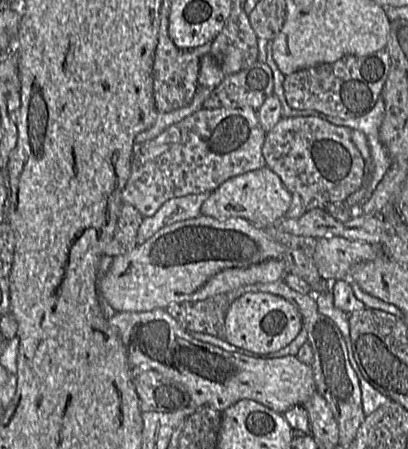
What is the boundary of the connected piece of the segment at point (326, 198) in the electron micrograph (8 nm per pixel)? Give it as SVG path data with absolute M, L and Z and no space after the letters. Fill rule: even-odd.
M315 116L282 117L270 131L266 132L265 140L262 146L262 154L265 159L265 166L279 176L283 185L291 194L297 194L299 196L304 208L307 211L315 208L324 209L328 203L343 202L347 197L357 191L364 183L365 161L351 140L351 129L345 126L334 125Z

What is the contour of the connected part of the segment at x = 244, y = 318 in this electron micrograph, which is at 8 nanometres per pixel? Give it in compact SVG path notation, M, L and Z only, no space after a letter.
M254 292L243 294L228 308L223 339L238 348L257 354L267 354L288 345L301 330L301 316L290 302L274 294Z

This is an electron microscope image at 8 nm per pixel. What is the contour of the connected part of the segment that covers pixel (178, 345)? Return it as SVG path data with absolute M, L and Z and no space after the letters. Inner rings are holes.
M163 308L145 312L117 312L108 319L108 324L119 335L131 367L152 369L182 384L191 397L191 405L198 409L211 407L222 412L238 401L253 400L283 414L295 405L304 405L316 391L310 365L300 362L296 356L256 358L228 352L193 338L191 332Z

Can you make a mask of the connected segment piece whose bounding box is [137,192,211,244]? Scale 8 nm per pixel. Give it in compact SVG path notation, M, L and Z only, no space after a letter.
M194 193L167 200L154 215L143 218L137 232L138 244L167 225L199 216L201 206L210 193Z

